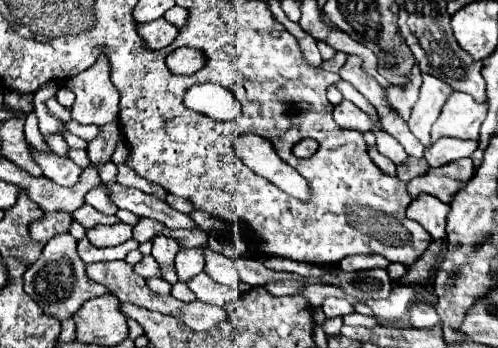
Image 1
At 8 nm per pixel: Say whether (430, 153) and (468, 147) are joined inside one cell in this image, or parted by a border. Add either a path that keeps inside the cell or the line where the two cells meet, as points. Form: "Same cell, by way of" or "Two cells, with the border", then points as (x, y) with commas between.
Same cell, by way of (449, 152)

